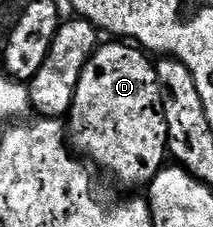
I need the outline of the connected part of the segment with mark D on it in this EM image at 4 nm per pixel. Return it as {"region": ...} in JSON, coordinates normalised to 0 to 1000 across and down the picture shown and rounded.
{"region":[[[582,181],[507,185],[526,189],[474,185],[455,203],[423,269],[404,269],[404,304],[385,304],[385,339],[366,339],[366,392],[347,410],[338,476],[310,511],[310,573],[333,643],[399,705],[545,771],[549,797],[601,824],[638,824],[653,806],[690,815],[775,731],[789,683],[789,573],[732,286],[653,203]]]}

